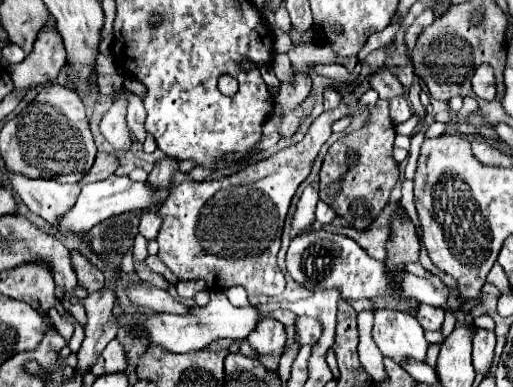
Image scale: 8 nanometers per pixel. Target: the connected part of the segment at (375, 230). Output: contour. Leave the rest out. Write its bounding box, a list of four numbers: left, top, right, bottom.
[322,203,402,261]

